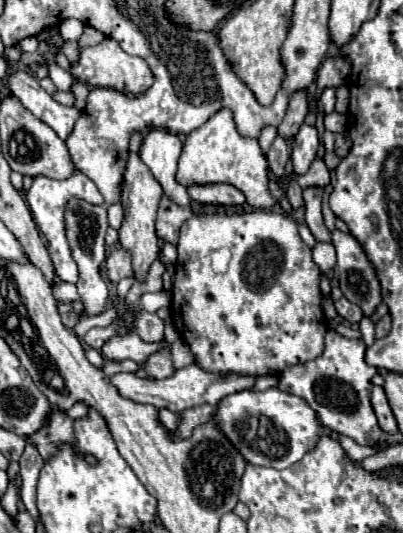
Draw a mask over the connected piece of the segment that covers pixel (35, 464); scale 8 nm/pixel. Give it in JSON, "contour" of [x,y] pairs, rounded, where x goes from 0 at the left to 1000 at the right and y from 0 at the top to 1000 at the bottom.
{"contour":[[[69,833],[55,859],[50,859],[50,893],[55,893],[55,919],[50,919],[50,934],[65,949],[65,957],[84,968],[94,968],[89,961],[89,904],[94,904],[94,889],[99,878],[109,874],[109,863],[99,859],[94,844]]]}

